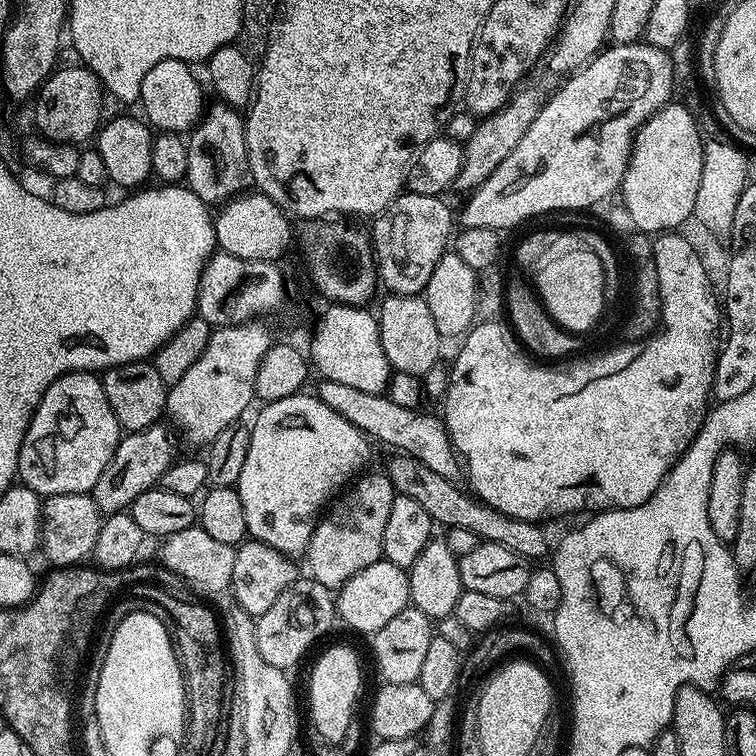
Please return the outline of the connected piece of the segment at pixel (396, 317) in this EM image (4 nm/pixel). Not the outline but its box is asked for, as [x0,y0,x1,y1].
[378,294,442,378]

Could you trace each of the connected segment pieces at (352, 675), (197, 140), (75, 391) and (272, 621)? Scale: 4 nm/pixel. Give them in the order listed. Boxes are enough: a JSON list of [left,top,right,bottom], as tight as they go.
[[308,644,360,744],[186,102,250,206],[16,372,121,498],[255,578,337,670]]

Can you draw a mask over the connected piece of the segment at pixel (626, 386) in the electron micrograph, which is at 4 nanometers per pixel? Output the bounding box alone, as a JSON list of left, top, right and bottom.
[442,230,716,522]

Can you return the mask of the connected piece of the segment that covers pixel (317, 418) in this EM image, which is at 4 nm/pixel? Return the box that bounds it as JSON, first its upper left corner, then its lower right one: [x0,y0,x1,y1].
[234,394,373,558]

